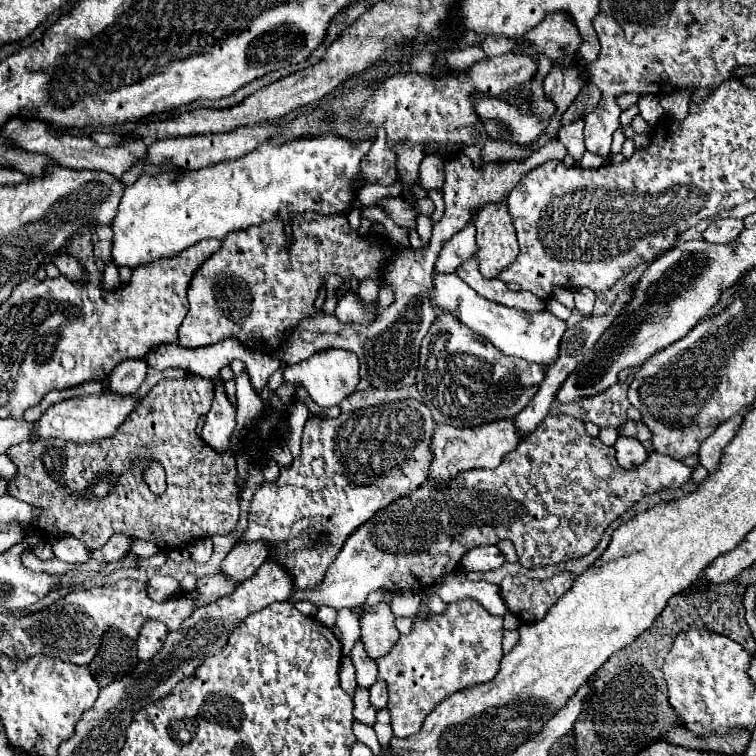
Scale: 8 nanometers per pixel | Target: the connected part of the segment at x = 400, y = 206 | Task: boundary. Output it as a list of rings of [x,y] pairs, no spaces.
[[[384,198],[380,206],[386,208],[388,216],[406,230],[416,230],[416,210],[408,206],[402,198]]]

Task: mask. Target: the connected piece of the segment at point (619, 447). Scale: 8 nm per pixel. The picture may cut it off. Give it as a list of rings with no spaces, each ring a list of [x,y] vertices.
[[[620,436],[614,444],[616,448],[616,460],[622,468],[634,468],[640,466],[648,458],[648,450],[638,438],[626,438]]]

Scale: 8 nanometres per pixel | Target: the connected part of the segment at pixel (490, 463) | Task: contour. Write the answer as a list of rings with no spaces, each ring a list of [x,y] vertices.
[[[502,418],[500,422],[480,424],[476,428],[454,428],[454,426],[436,426],[432,436],[434,462],[430,466],[430,478],[436,482],[448,482],[456,472],[470,468],[496,468],[500,466],[504,454],[512,452],[522,442],[520,432],[512,418]]]

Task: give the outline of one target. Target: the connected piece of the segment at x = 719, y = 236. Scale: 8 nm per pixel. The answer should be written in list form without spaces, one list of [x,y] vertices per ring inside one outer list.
[[[722,218],[722,220],[714,220],[706,232],[702,234],[702,238],[710,240],[710,242],[730,242],[734,240],[742,230],[742,220],[734,220],[734,218]]]

